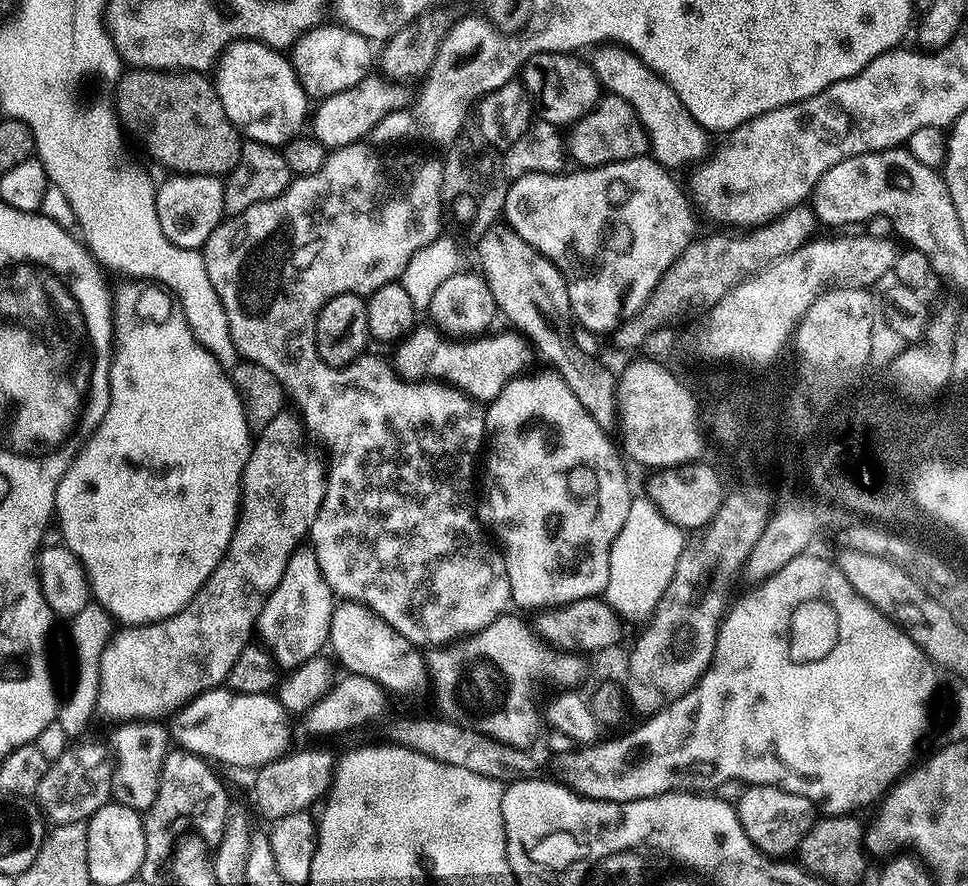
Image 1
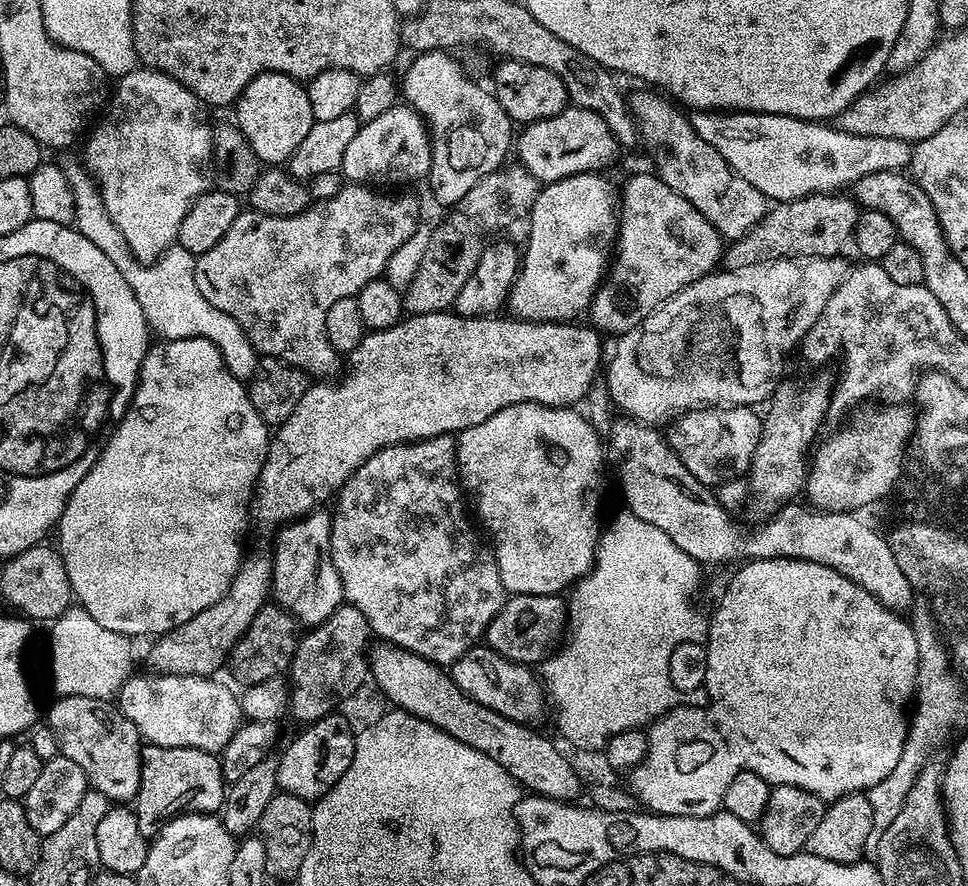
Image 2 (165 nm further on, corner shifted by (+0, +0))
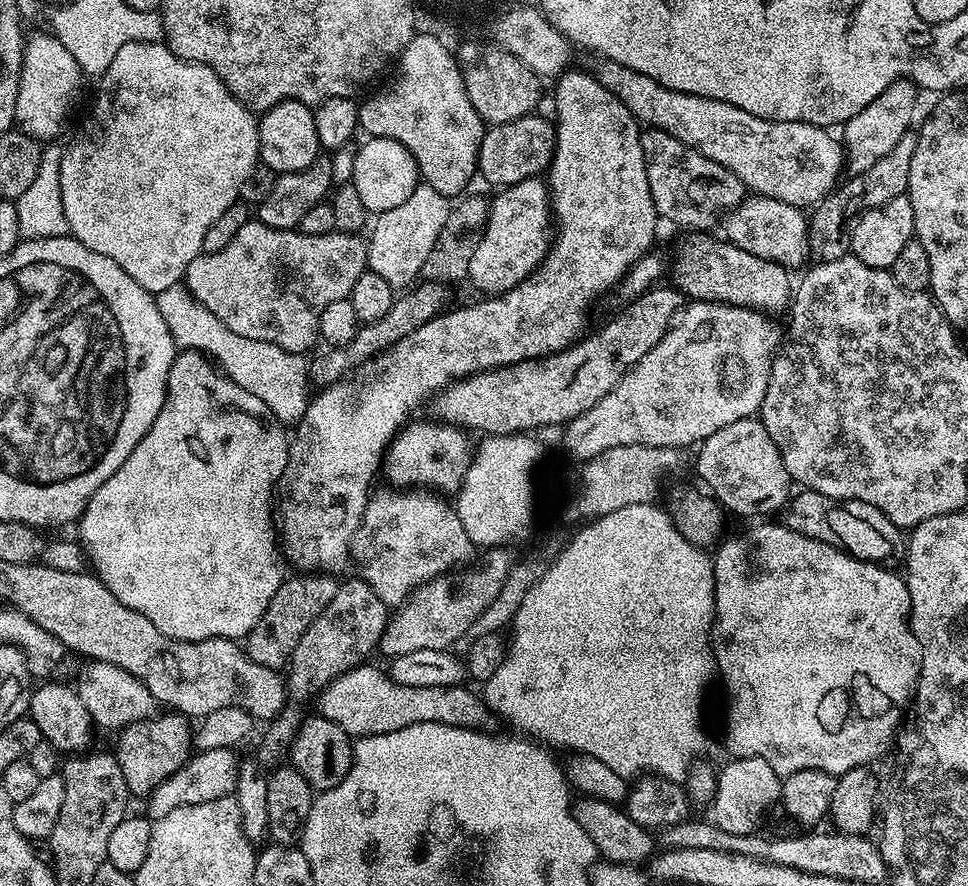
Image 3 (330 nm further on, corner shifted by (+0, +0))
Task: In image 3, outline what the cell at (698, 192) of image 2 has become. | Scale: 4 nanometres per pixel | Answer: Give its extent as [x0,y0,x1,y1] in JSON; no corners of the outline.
[722,194,810,270]

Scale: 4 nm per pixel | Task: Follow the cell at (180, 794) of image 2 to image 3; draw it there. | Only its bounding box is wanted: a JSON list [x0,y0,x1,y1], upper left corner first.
[114,710,194,798]

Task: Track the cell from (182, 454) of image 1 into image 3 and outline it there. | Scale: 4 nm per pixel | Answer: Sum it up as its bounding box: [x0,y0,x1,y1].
[78,350,289,640]

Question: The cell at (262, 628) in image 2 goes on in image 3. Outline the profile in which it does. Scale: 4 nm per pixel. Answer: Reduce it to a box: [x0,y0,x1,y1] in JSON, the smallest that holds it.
[242,574,338,669]

